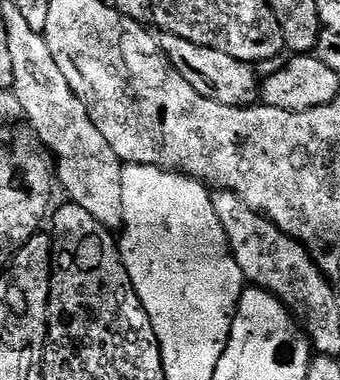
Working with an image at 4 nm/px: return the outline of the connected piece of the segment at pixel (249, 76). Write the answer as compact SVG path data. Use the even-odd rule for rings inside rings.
M170 36L166 40L165 50L169 60L177 70L183 74L187 83L190 83L201 95L213 102L223 103L225 106L251 106L256 105L261 99L261 81L256 77L254 69L248 62L235 59L223 51L203 47L191 43L182 37Z

